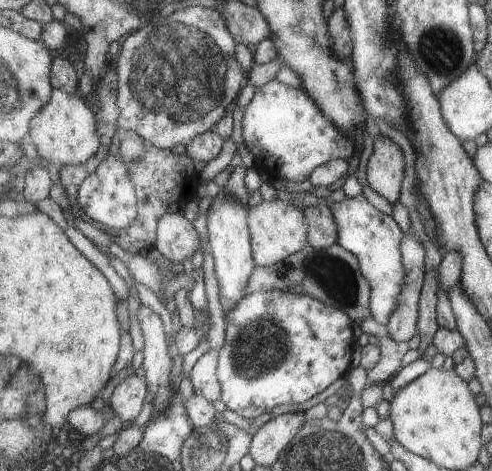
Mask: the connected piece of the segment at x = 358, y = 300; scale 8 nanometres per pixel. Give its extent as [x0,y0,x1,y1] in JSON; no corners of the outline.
[245,243,370,323]

